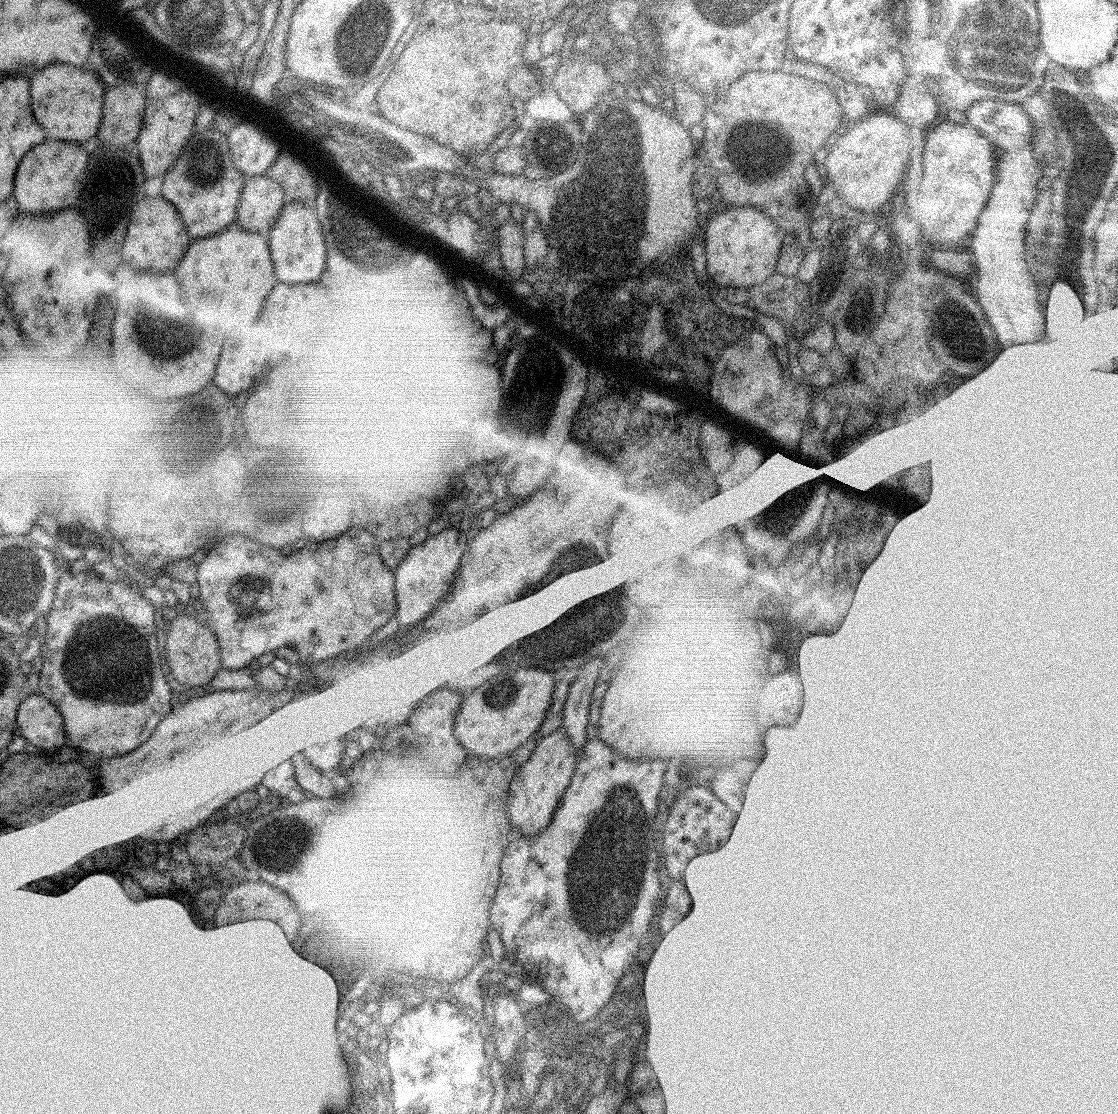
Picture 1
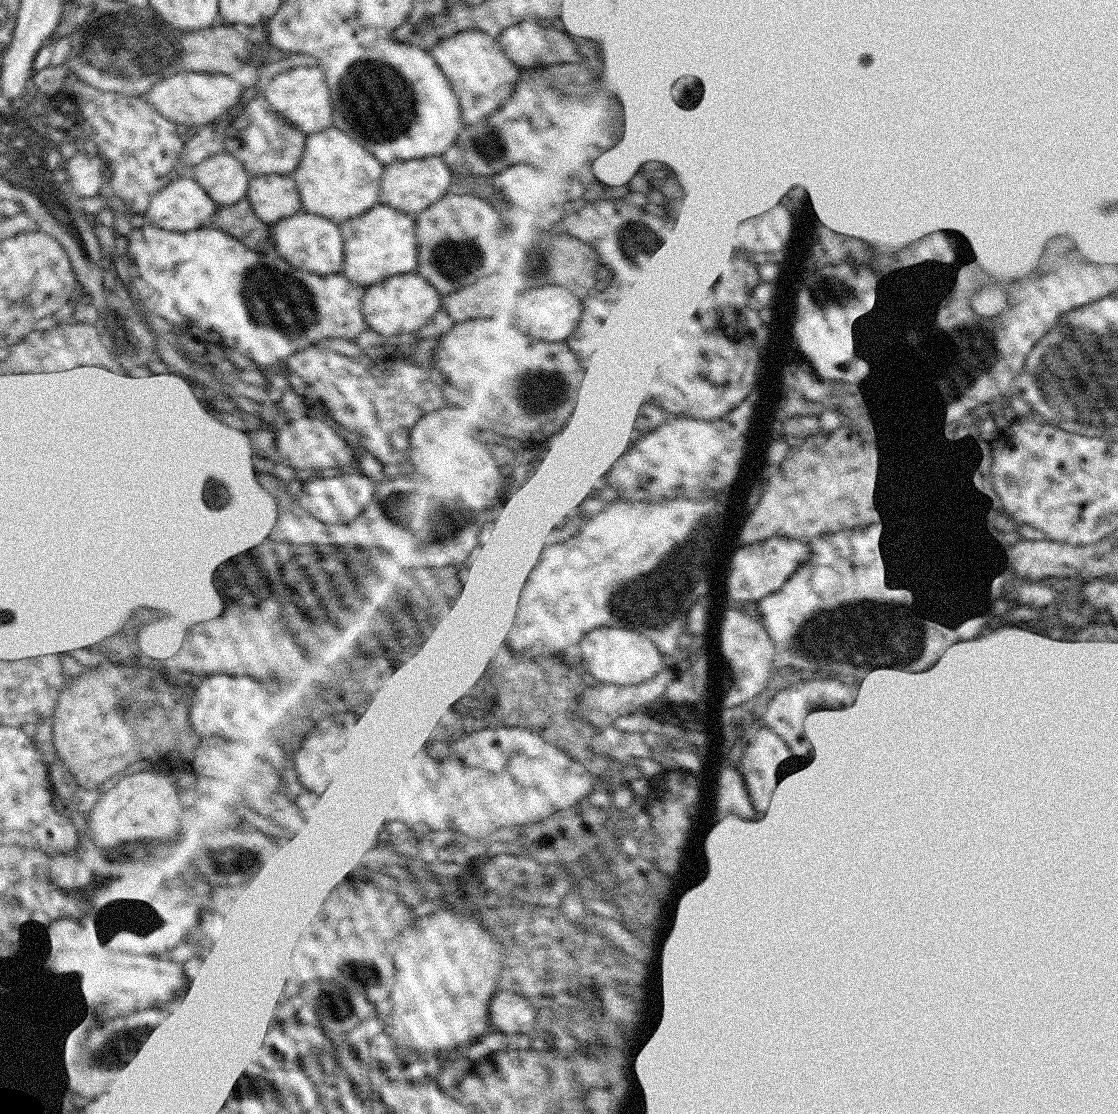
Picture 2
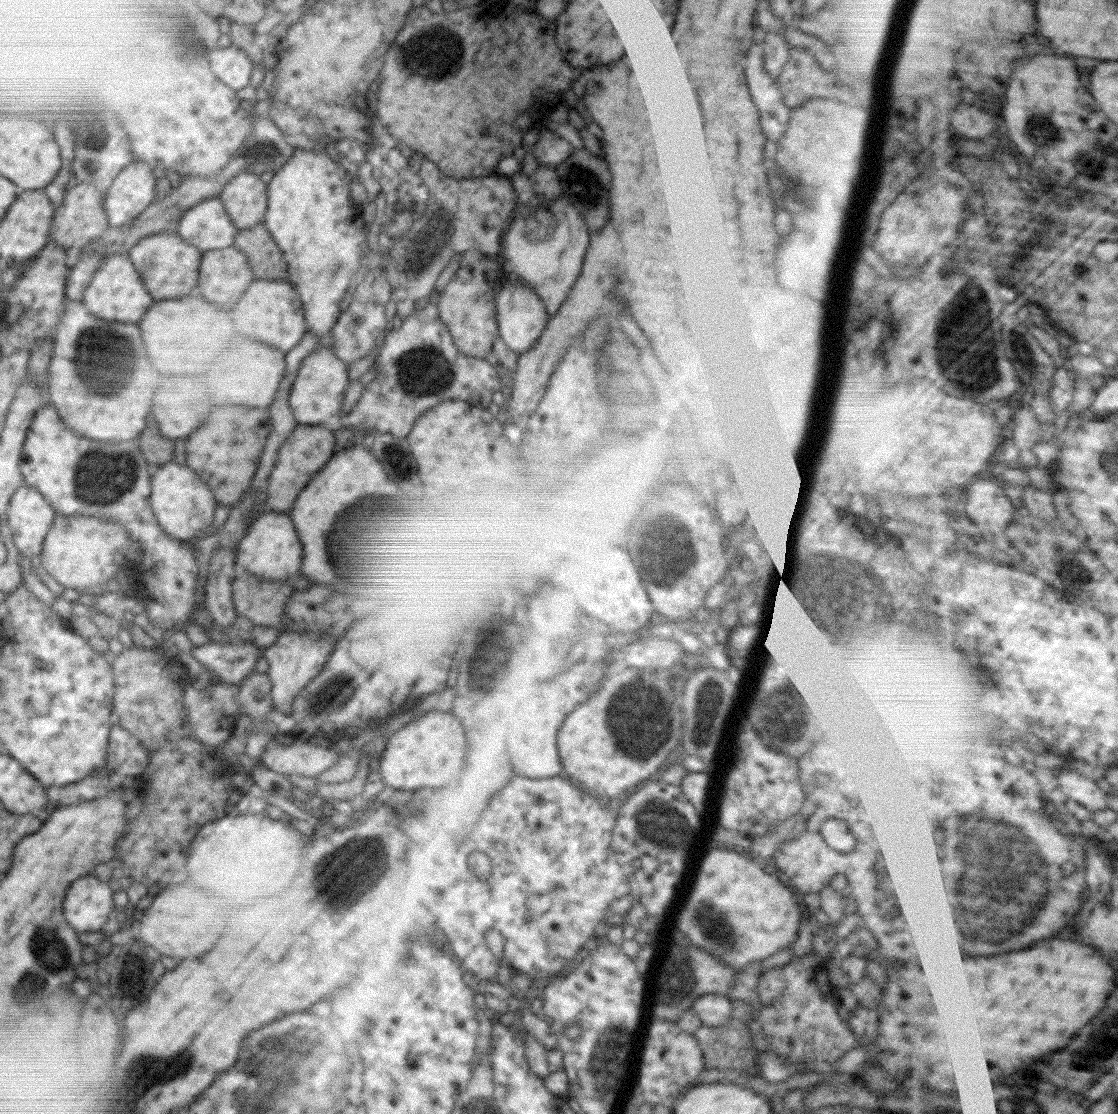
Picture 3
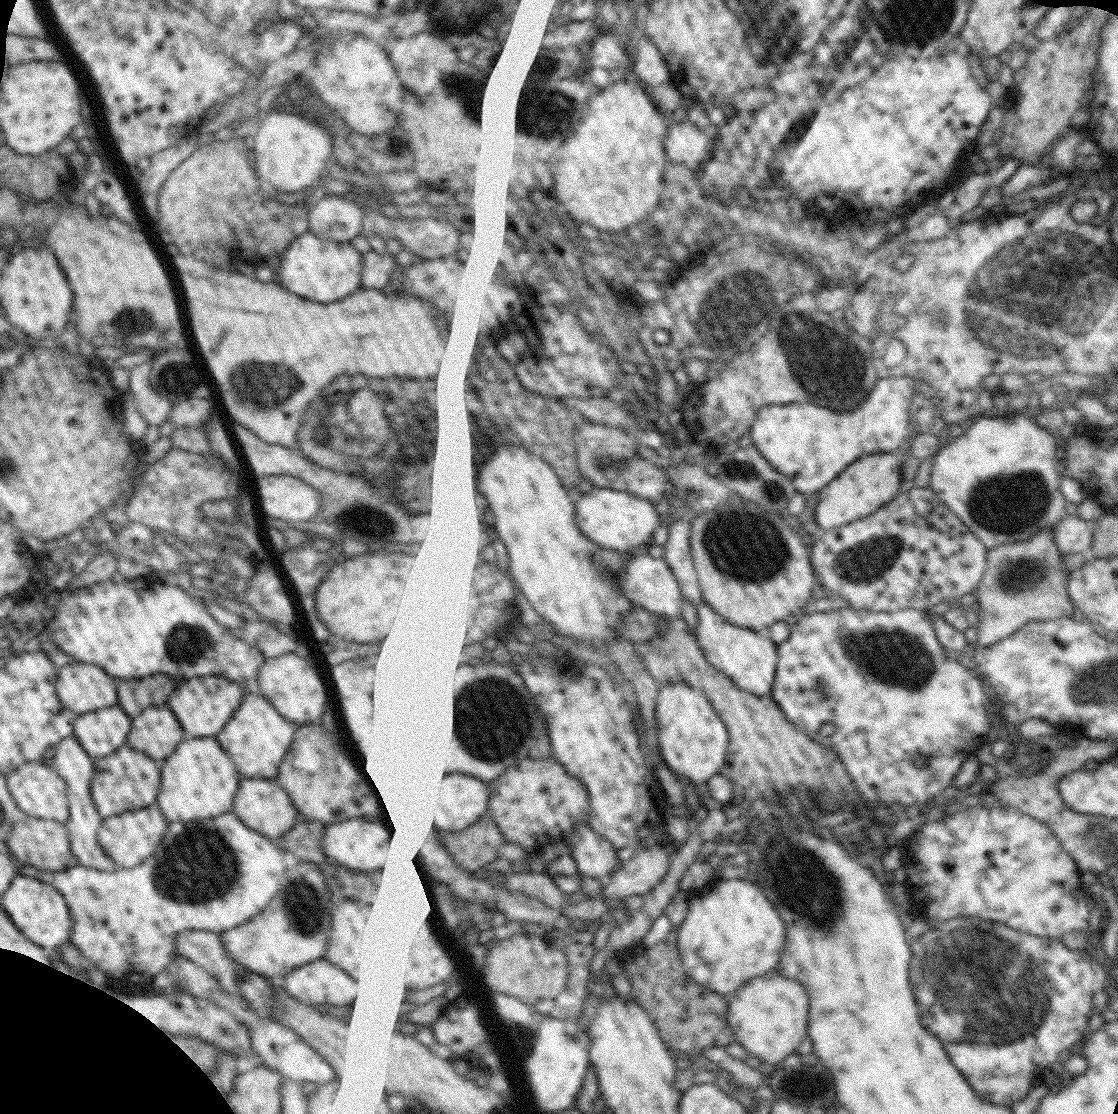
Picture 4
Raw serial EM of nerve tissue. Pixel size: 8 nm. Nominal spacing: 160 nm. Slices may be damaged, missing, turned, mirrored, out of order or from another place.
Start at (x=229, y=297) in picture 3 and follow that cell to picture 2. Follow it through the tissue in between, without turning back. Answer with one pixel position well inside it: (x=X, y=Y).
(x=274, y=198)

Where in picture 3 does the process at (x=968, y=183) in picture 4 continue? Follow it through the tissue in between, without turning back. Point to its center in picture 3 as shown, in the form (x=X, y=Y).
(x=1074, y=785)

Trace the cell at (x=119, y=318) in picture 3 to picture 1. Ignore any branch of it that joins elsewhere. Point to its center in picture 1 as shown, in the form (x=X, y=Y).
(x=156, y=237)

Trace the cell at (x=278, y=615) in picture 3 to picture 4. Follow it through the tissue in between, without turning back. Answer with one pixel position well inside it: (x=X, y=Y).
(x=477, y=846)

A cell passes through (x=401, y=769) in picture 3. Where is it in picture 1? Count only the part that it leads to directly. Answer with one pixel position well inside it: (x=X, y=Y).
(x=505, y=714)

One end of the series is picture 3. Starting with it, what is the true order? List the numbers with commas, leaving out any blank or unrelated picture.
3, 4, 2, 1

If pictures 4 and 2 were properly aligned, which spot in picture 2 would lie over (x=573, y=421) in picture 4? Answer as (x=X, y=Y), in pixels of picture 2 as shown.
(x=545, y=720)

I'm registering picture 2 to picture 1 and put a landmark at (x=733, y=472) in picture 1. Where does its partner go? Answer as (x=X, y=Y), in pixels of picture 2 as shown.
(x=541, y=758)

